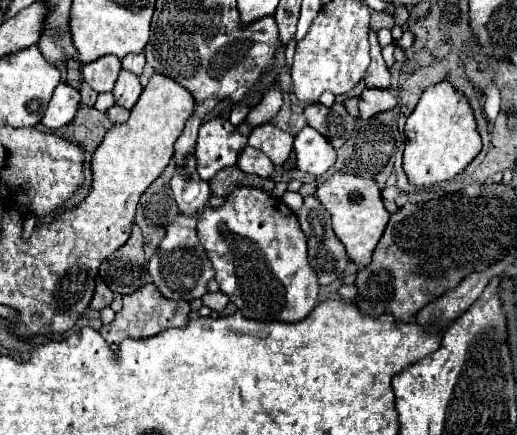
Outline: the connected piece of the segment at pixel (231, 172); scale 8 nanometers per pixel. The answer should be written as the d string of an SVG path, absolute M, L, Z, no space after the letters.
M231 166L231 168L225 168L221 170L215 178L209 180L209 186L211 186L211 194L217 194L217 196L223 196L227 194L235 184L243 184L243 186L257 186L265 192L271 192L273 184L265 178L257 178L257 174L245 174L243 170L239 170L237 166Z

